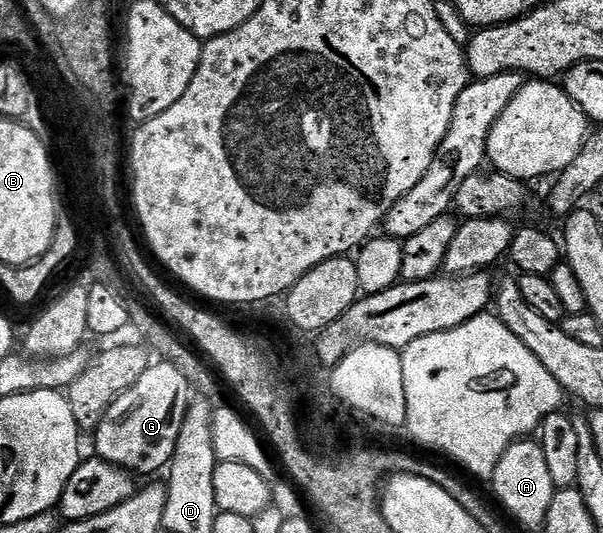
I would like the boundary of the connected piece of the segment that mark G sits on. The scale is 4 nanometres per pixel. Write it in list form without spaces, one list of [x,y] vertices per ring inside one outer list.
[[[162,359],[150,364],[137,382],[127,387],[111,407],[107,407],[107,415],[95,430],[96,456],[118,465],[120,469],[128,469],[134,475],[157,473],[160,469],[162,472],[173,457],[190,404],[191,388],[179,367]]]

